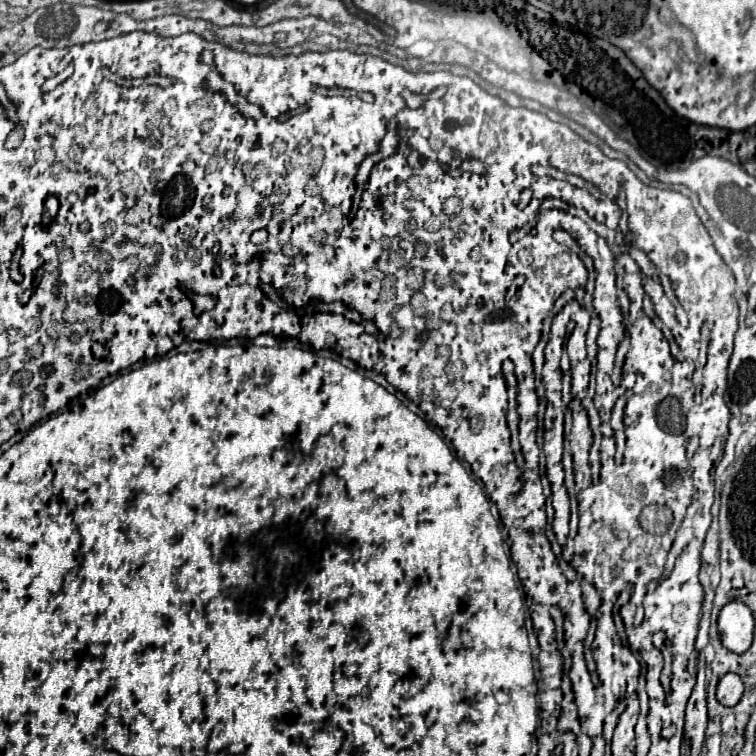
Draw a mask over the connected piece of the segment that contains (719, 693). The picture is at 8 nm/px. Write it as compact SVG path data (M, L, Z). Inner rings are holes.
M728 673L720 679L718 683L718 689L716 689L716 699L726 705L726 707L734 707L740 697L744 693L744 685L742 685L742 679L734 673Z

